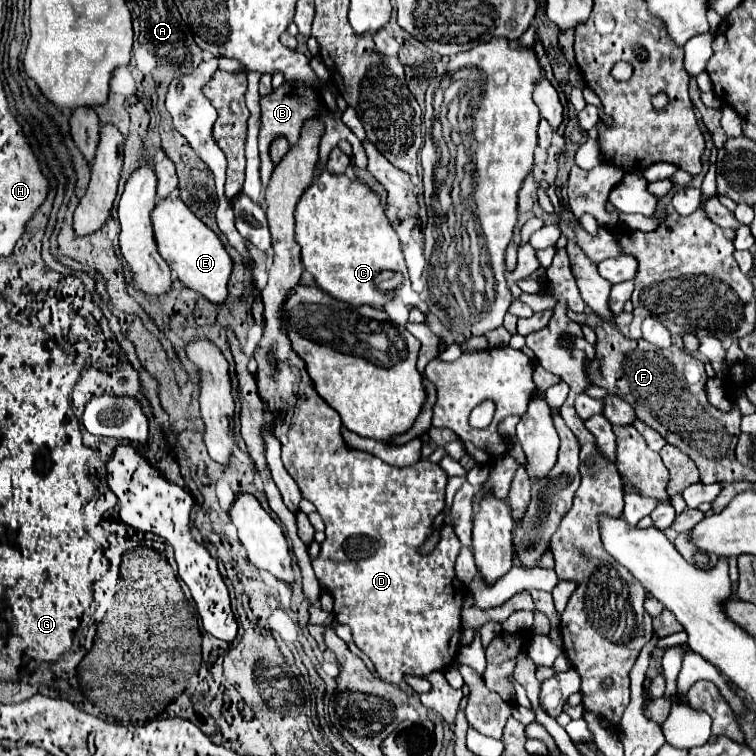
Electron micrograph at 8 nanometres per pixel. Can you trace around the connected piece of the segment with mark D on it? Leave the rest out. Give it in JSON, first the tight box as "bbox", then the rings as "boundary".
{"bbox":[255,121,467,685],"boundary":[[[307,121],[301,131],[301,139],[275,167],[273,177],[267,185],[265,205],[267,221],[273,239],[273,265],[269,269],[269,281],[261,289],[261,301],[265,305],[265,329],[257,345],[255,359],[259,363],[257,387],[259,395],[265,401],[269,411],[283,409],[285,421],[273,423],[277,439],[281,441],[281,459],[287,473],[297,481],[305,499],[309,499],[325,523],[327,539],[321,545],[317,559],[313,559],[313,569],[319,579],[319,585],[333,597],[333,613],[337,623],[345,623],[353,631],[355,645],[373,661],[375,671],[387,683],[399,685],[407,675],[427,675],[431,671],[447,669],[459,651],[461,637],[461,603],[467,593],[467,587],[455,579],[455,559],[459,555],[461,543],[449,525],[441,529],[441,541],[429,555],[419,555],[417,547],[431,533],[433,519],[445,507],[445,483],[447,473],[429,461],[417,461],[411,467],[393,467],[379,457],[347,449],[341,439],[341,419],[335,409],[331,409],[313,389],[309,375],[305,373],[305,363],[291,351],[289,339],[281,333],[277,325],[279,305],[293,291],[293,285],[299,283],[303,273],[299,245],[293,237],[295,227],[295,205],[305,193],[305,187],[311,185],[315,177],[317,149],[321,139],[321,123]]]}

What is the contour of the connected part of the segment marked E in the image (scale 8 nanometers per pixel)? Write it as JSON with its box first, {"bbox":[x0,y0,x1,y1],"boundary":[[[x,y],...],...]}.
{"bbox":[151,197,231,303],"boundary":[[[179,197],[161,199],[151,213],[151,221],[159,255],[167,261],[177,279],[185,287],[207,297],[211,303],[225,301],[227,279],[231,273],[231,259],[219,237],[205,223],[201,223]]]}

